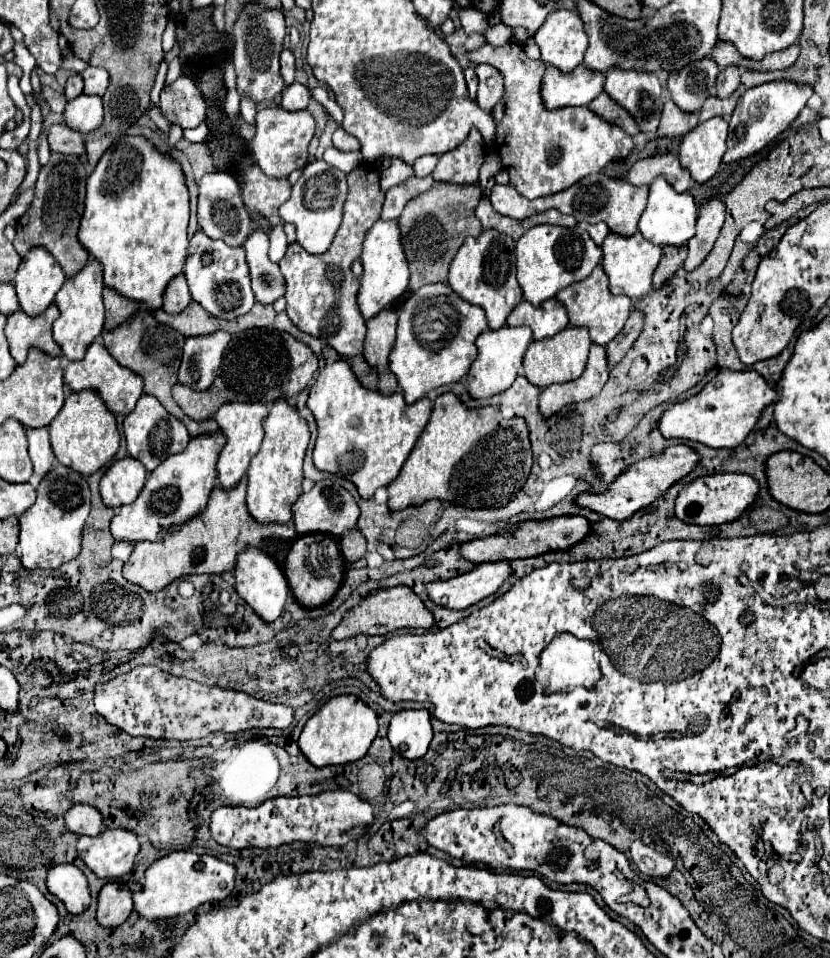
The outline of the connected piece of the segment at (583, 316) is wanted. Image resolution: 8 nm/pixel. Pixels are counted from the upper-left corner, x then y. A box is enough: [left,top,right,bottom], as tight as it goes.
[555,265,631,345]

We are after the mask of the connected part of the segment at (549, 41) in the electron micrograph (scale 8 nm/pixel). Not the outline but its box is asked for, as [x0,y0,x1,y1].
[533,11,587,73]

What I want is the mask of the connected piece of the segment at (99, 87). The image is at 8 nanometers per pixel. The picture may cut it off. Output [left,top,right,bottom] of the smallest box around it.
[83,67,109,95]

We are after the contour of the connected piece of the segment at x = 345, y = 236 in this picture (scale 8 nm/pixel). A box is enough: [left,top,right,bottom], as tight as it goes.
[279,163,385,357]

